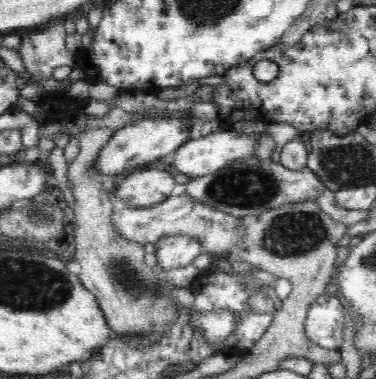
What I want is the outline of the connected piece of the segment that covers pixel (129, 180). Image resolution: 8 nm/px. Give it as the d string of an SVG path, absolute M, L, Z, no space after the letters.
M146 166L130 173L116 188L120 200L131 207L146 208L164 202L174 186L172 173Z

